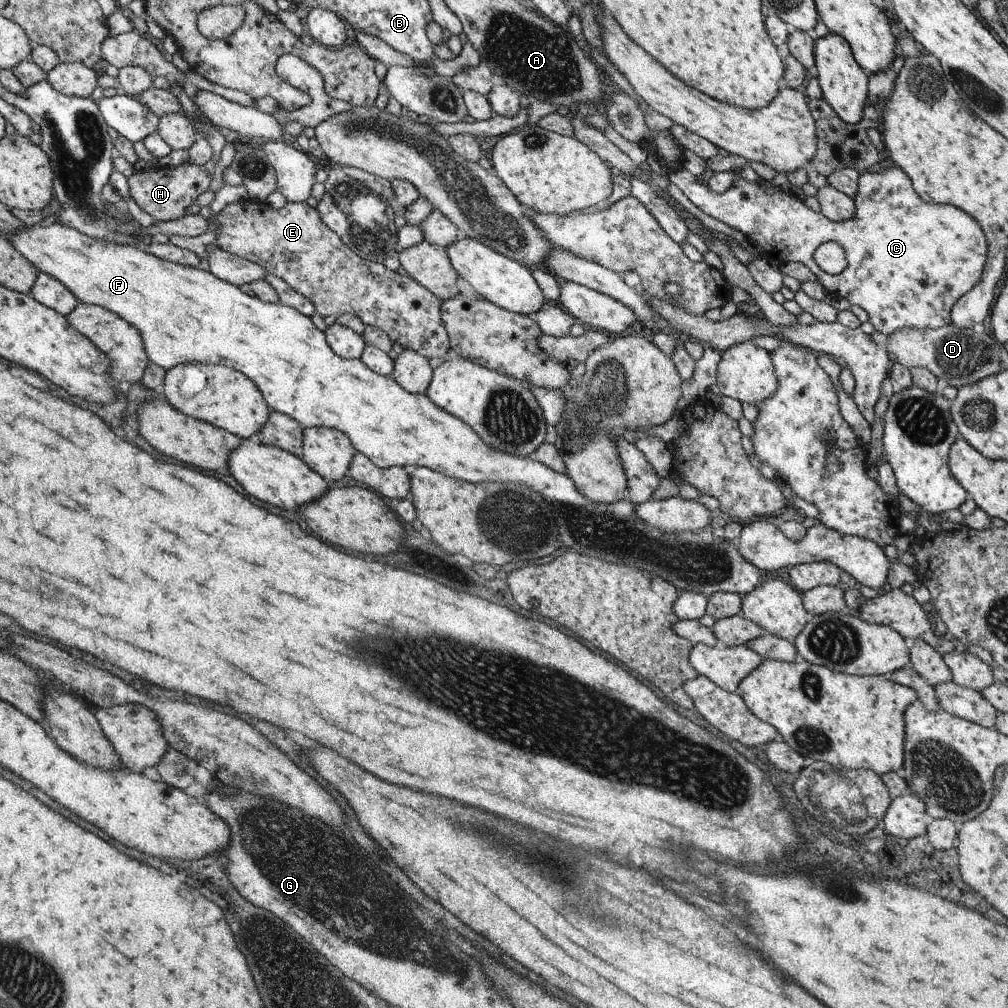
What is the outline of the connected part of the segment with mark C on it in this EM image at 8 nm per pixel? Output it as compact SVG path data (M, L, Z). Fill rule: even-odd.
M898 166L880 171L862 172L858 179L858 193L853 201L856 211L848 219L833 221L822 213L806 207L803 201L790 191L784 192L763 181L746 182L740 178L723 194L703 185L685 169L667 172L672 184L676 184L686 198L708 214L746 235L760 250L760 254L776 266L796 261L805 264L815 275L825 292L832 298L844 298L866 310L875 330L889 335L898 329L912 327L916 330L937 329L951 322L951 310L956 301L979 283L984 270L989 244L984 230L967 212L949 204L927 203L913 189L910 177ZM835 242L845 250L846 268L837 275L819 272L815 264L815 250L824 243Z

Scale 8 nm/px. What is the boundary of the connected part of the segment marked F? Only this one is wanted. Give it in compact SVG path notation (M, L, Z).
M60 223L51 226L26 227L14 235L6 235L39 272L45 272L61 281L77 296L80 303L100 305L129 321L140 332L146 351L154 364L166 371L184 362L208 363L238 368L245 373L270 400L270 408L293 417L307 429L328 427L346 433L358 453L369 457L381 469L390 467L428 467L443 475L469 483L518 483L537 492L552 510L557 533L568 550L581 555L622 563L661 576L680 591L694 591L706 598L717 592L750 594L764 581L757 566L743 558L736 542L715 537L714 528L706 525L699 531L671 533L643 521L635 511L636 504L628 498L612 504L595 503L587 499L567 473L559 473L549 466L506 451L489 447L469 424L436 406L426 393L412 394L404 390L392 376L374 372L360 359L338 358L326 344L324 334L312 320L298 309L282 303L267 303L246 289L223 281L214 273L187 267L147 253L142 247L107 243L93 239Z

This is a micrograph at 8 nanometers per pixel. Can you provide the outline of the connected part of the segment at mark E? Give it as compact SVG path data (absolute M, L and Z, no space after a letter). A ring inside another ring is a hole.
M240 200L227 205L219 214L220 232L214 243L230 254L241 256L253 263L262 265L274 276L284 279L294 290L308 297L314 312L325 317L330 314L354 314L365 325L383 330L390 340L397 342L403 349L422 354L428 360L445 359L450 356L449 336L441 322L441 300L425 289L410 276L401 276L397 271L388 269L383 263L368 262L348 248L340 237L324 224L318 210L301 203L286 203L275 210L264 202Z

